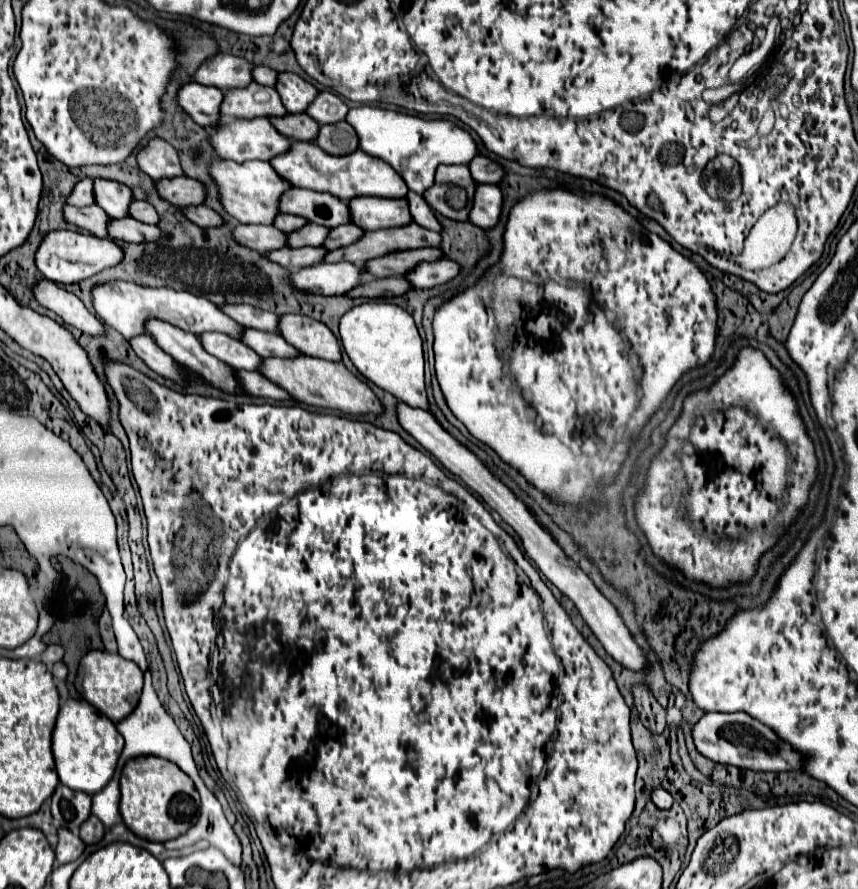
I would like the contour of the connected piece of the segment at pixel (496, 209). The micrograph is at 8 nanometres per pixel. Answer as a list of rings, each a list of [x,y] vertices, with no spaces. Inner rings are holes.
[[[478,184],[474,194],[474,204],[468,214],[468,220],[478,228],[492,228],[502,210],[502,192],[496,184]]]

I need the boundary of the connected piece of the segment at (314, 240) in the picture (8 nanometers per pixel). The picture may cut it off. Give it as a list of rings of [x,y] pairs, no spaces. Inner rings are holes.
[[[306,224],[304,228],[286,234],[286,246],[288,248],[320,246],[324,242],[324,236],[326,234],[328,234],[328,228],[320,228],[318,224]]]

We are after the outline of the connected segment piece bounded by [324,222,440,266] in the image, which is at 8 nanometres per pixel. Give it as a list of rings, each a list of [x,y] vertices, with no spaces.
[[[416,222],[400,226],[400,228],[386,228],[386,230],[372,230],[364,232],[364,236],[348,246],[330,250],[324,256],[324,262],[352,262],[356,266],[364,264],[370,258],[394,252],[394,250],[408,250],[408,248],[422,248],[422,246],[438,246],[440,234],[428,228],[418,226]]]

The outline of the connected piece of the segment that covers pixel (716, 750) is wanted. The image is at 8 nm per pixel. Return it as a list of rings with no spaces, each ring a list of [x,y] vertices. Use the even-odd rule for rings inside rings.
[[[746,712],[734,714],[704,714],[692,726],[692,738],[696,750],[712,762],[730,764],[756,772],[786,772],[800,770],[800,754],[796,754],[788,744],[784,744],[768,726],[754,720]]]

